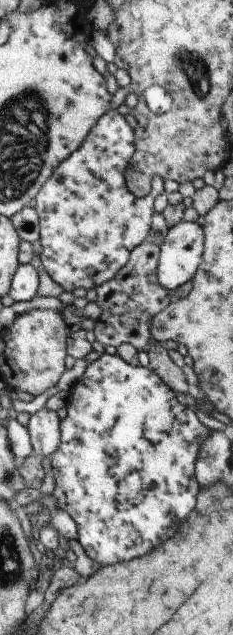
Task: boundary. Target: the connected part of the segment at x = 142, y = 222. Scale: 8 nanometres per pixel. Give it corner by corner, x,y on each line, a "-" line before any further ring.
109,110
96,123
84,144
56,169
36,197
34,207
40,215
40,243
43,249
39,257
48,275
64,291
75,291
79,287
95,290
111,281
129,263
131,252
147,239
151,231
153,207
157,195
165,191
165,181
156,176
151,182
150,192
143,197
135,197
128,192
125,188
125,169
135,153
135,133
131,125
116,110

